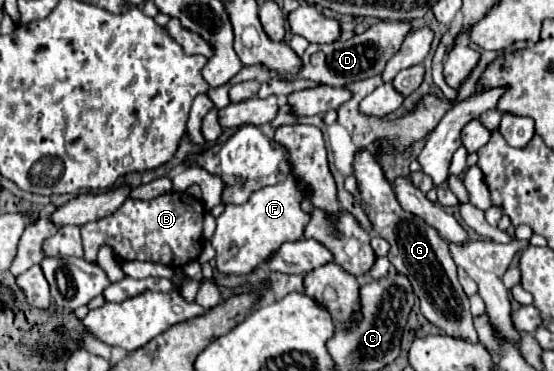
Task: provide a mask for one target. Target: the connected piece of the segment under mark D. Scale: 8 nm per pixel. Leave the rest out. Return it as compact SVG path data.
M378 22L350 40L336 40L332 44L310 44L302 54L304 68L300 70L298 76L328 86L346 86L350 82L378 76L382 74L386 62L398 52L408 30L410 30L408 22Z

